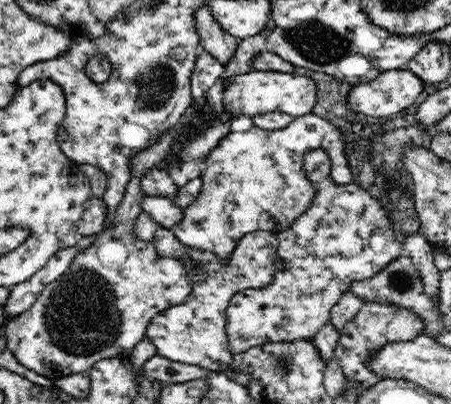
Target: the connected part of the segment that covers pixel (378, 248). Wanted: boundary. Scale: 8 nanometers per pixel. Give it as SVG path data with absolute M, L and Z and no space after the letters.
M312 149L312 151L308 151L304 157L303 168L307 179L315 186L315 199L311 201L311 207L308 208L302 216L294 220L294 223L291 223L286 231L279 231L277 234L279 247L278 253L276 253L275 276L273 282L260 290L249 289L239 291L237 294L234 294L229 301L229 307L227 308L227 323L225 326L228 336L228 348L230 348L233 354L246 353L247 349L263 346L266 345L266 343L298 341L298 339L313 340L320 327L329 323L332 309L337 305L338 299L340 299L344 293L350 291L350 285L354 284L355 281L364 281L364 279L374 277L374 275L380 273L388 263L403 255L403 243L395 237L394 228L390 227L390 222L388 222L386 218L386 211L383 210L381 204L375 201L372 195L368 195L366 191L362 191L359 185L354 185L354 183L336 184L336 182L332 180L333 169L331 167L331 159L323 149Z

